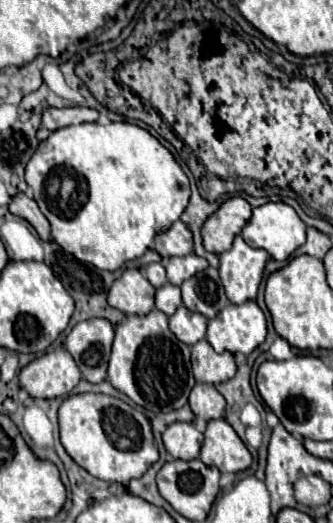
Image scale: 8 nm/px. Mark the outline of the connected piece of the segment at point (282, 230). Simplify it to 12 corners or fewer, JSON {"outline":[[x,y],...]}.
{"outline":[[286,203],[252,209],[242,239],[286,261],[306,225]]}

